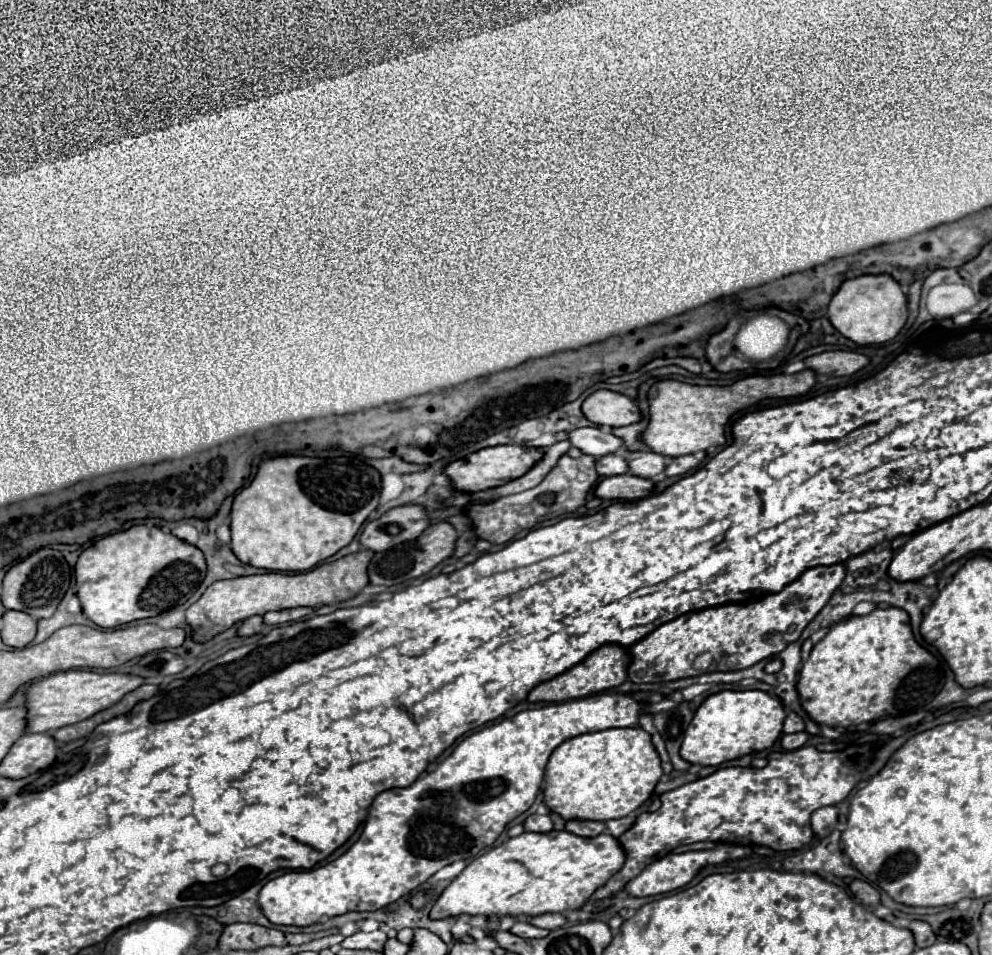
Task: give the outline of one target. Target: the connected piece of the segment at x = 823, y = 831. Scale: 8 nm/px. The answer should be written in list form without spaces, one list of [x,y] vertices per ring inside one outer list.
[[[823,806],[823,808],[815,810],[813,816],[811,816],[813,832],[815,832],[819,838],[825,838],[825,836],[831,834],[831,830],[835,828],[837,818],[839,818],[839,808],[837,808],[837,806]]]

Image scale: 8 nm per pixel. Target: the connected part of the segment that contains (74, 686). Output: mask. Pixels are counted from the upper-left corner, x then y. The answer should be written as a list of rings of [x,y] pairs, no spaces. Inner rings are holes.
[[[67,670],[67,672],[51,674],[27,690],[27,700],[29,700],[27,732],[49,732],[87,720],[97,712],[117,704],[125,694],[137,690],[141,684],[145,684],[141,676],[117,674],[117,672],[99,674],[91,670]]]

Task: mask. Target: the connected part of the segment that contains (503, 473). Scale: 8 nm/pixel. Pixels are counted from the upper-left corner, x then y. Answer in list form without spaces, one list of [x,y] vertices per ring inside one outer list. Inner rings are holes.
[[[507,444],[507,446],[493,446],[493,448],[483,448],[479,452],[469,454],[463,460],[455,460],[453,464],[449,464],[445,468],[445,474],[451,478],[455,490],[459,492],[481,492],[481,490],[489,490],[495,486],[503,486],[509,480],[521,478],[523,474],[527,474],[539,460],[543,458],[543,450],[527,446],[527,444]]]

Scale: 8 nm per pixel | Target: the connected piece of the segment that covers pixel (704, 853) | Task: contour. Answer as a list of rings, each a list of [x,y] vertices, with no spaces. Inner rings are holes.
[[[717,843],[713,850],[701,850],[701,852],[683,852],[683,854],[667,854],[655,862],[651,862],[631,884],[627,884],[627,892],[631,896],[657,896],[657,894],[667,894],[675,892],[683,886],[687,886],[697,872],[707,865],[719,865],[727,860],[739,858],[742,855],[742,846]]]

